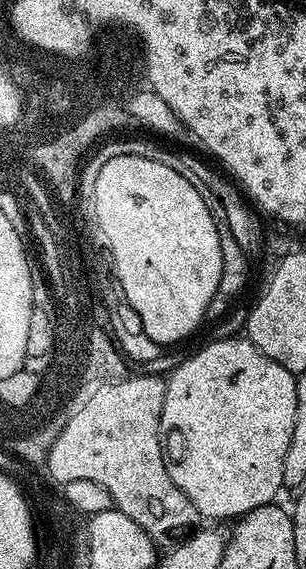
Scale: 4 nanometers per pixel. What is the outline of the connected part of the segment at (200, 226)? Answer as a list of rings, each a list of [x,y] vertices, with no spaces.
[[[120,154],[117,157],[109,158],[105,163],[101,176],[98,177],[97,184],[93,187],[91,193],[91,201],[95,204],[96,216],[101,216],[101,229],[107,237],[113,248],[113,253],[117,256],[119,276],[125,280],[124,293],[125,300],[135,310],[135,314],[139,314],[143,330],[148,334],[155,343],[162,346],[168,344],[177,344],[180,340],[185,340],[197,327],[201,324],[201,319],[206,319],[209,311],[209,303],[215,294],[215,290],[219,286],[219,278],[221,277],[221,251],[219,250],[219,234],[215,234],[215,222],[209,214],[209,204],[203,202],[197,196],[193,196],[193,192],[189,188],[185,188],[185,184],[181,180],[177,180],[176,171],[171,170],[163,162],[151,161],[148,158],[131,157],[128,154]]]

